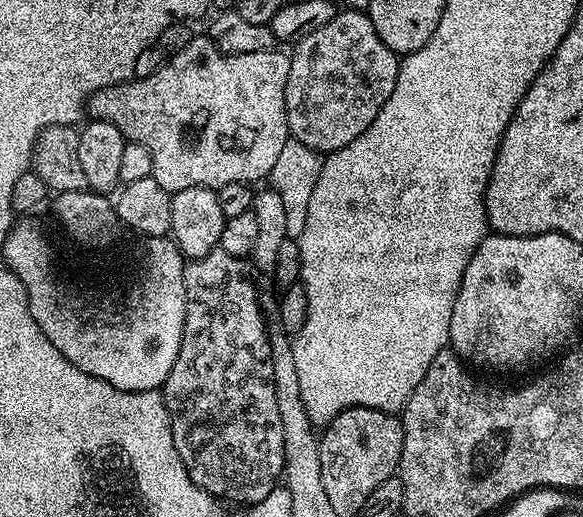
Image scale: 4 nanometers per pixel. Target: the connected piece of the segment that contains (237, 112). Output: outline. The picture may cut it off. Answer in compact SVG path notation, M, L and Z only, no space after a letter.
M193 35L189 44L180 50L176 55L169 55L166 63L154 74L146 78L137 80L135 78L125 80L123 84L108 86L98 90L94 95L89 96L86 101L86 112L93 120L105 120L118 130L122 130L125 141L133 140L138 142L138 146L146 146L150 150L150 159L154 162L152 167L152 176L162 186L162 190L168 193L181 192L187 188L210 188L218 189L226 186L226 182L242 182L243 184L252 184L256 180L268 178L271 171L274 170L274 164L278 162L282 146L290 138L288 130L288 119L286 118L286 78L290 74L290 56L287 51L279 52L255 52L254 54L225 54L217 48L214 41L207 35Z

